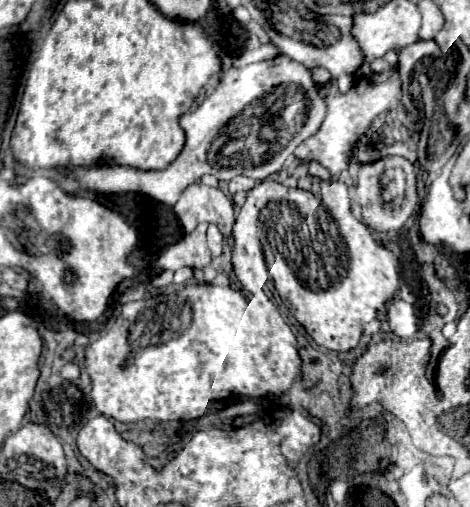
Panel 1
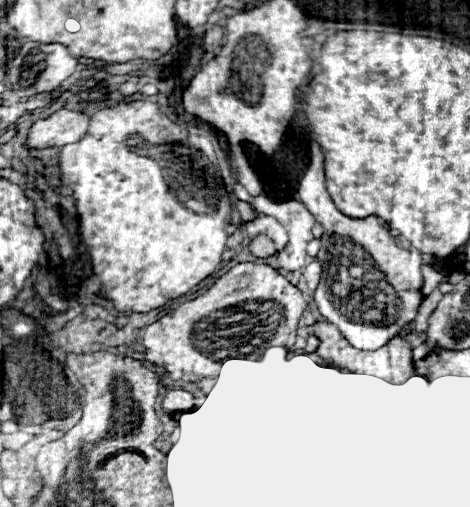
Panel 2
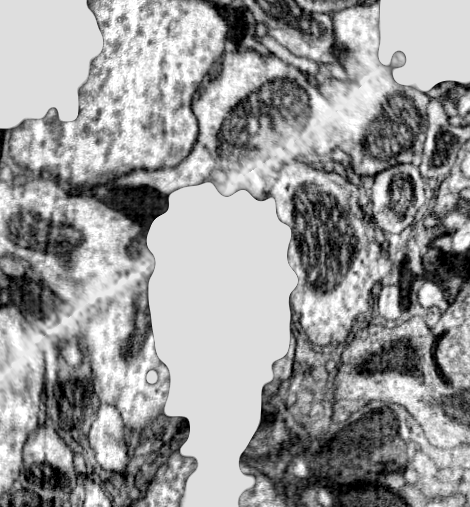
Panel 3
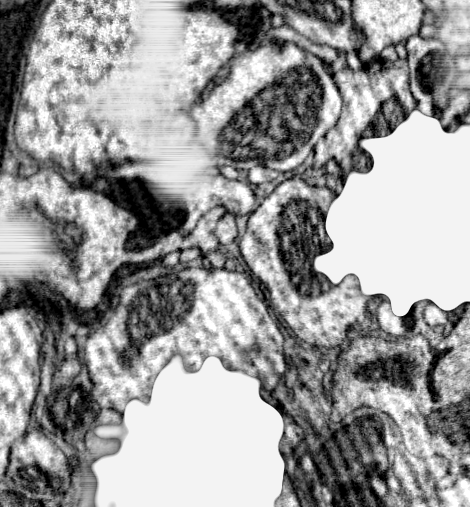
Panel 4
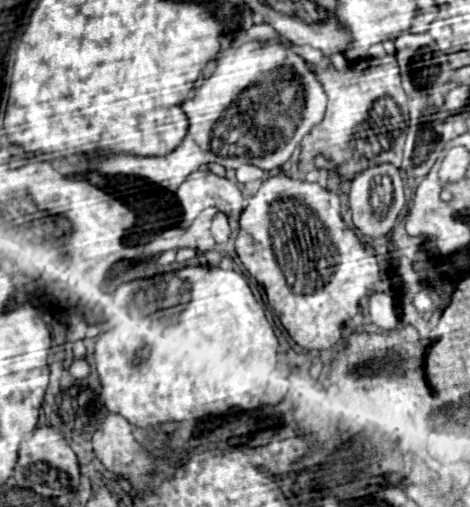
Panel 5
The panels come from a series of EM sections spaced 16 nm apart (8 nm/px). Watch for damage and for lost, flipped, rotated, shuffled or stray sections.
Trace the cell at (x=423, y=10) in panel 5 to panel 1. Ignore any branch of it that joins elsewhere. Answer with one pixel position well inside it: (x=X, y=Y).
(x=433, y=20)

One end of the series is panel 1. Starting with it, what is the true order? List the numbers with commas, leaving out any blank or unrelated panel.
1, 5, 4, 3, 2

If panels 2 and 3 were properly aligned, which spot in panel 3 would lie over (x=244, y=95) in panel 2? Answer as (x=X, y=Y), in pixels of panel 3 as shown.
(x=72, y=243)

